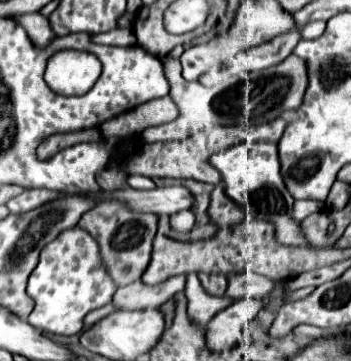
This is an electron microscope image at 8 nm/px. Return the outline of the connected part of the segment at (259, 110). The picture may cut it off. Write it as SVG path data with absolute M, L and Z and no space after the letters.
M291 54L281 64L259 70L259 72L241 72L237 76L229 76L221 84L211 88L201 82L189 84L181 76L181 66L171 56L161 56L165 78L171 86L169 96L179 108L179 116L171 124L161 124L155 128L147 128L141 136L145 142L169 142L169 140L185 140L195 132L201 132L209 124L215 126L259 126L279 118L285 110L295 110L303 102L303 94L307 88L307 70L305 62Z

